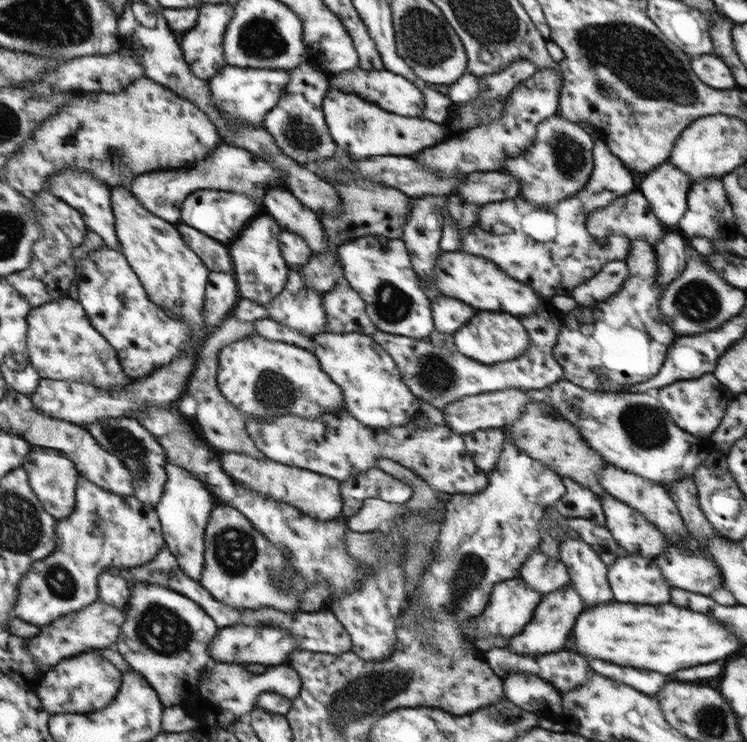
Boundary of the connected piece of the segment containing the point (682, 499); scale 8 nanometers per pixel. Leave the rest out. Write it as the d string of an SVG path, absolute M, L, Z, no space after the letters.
M686 475L681 479L673 480L667 489L678 505L679 513L683 517L683 523L702 540L706 536L719 536L715 528L712 528L707 517L704 516L703 509L699 505L698 486L692 476Z

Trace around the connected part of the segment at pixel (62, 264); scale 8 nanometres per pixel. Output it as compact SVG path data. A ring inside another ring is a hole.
M40 191L29 194L33 202L33 212L43 228L44 236L35 244L35 254L30 268L15 272L7 277L16 290L28 298L34 309L55 302L70 294L70 288L76 280L76 260L74 250L86 242L86 236L91 231L85 220L83 211L74 208L68 201L56 196L50 191Z

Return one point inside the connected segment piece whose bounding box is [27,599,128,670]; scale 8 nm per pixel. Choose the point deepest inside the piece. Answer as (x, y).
(100, 625)

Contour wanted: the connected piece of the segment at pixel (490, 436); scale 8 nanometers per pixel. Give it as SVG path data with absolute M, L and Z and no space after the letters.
M501 428L480 429L466 436L466 448L475 463L490 472L500 460L504 448L504 430Z

